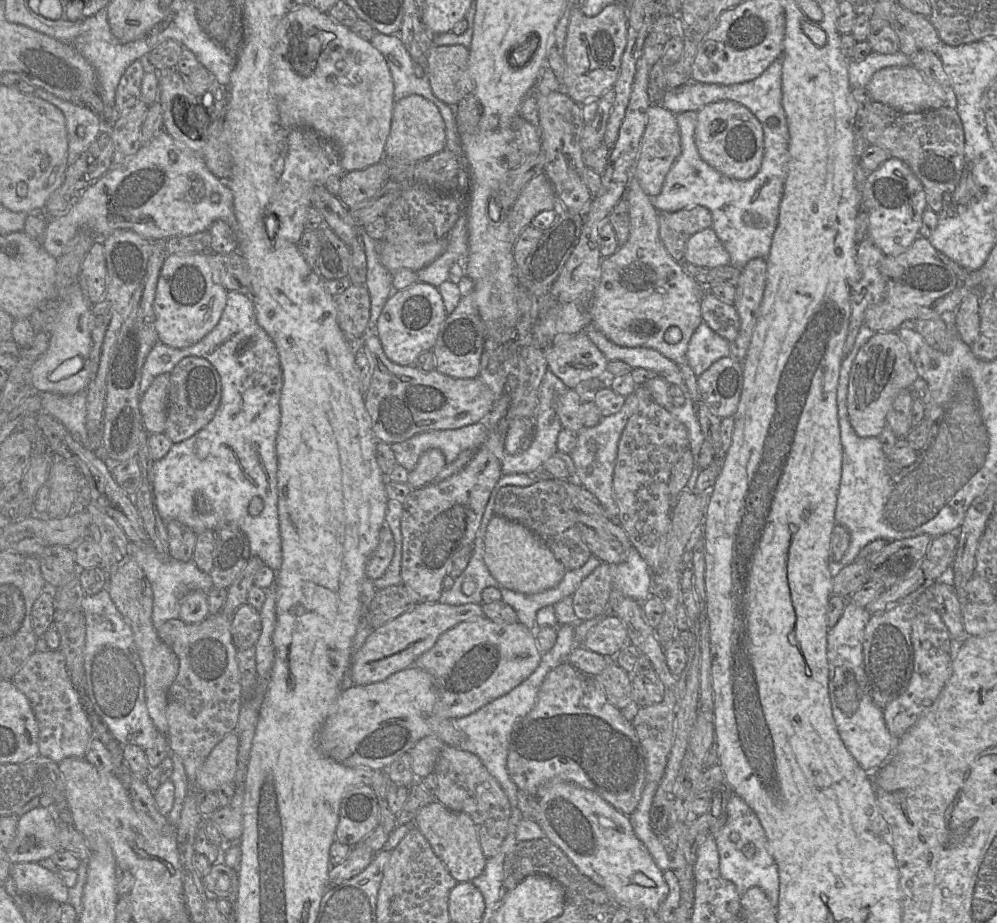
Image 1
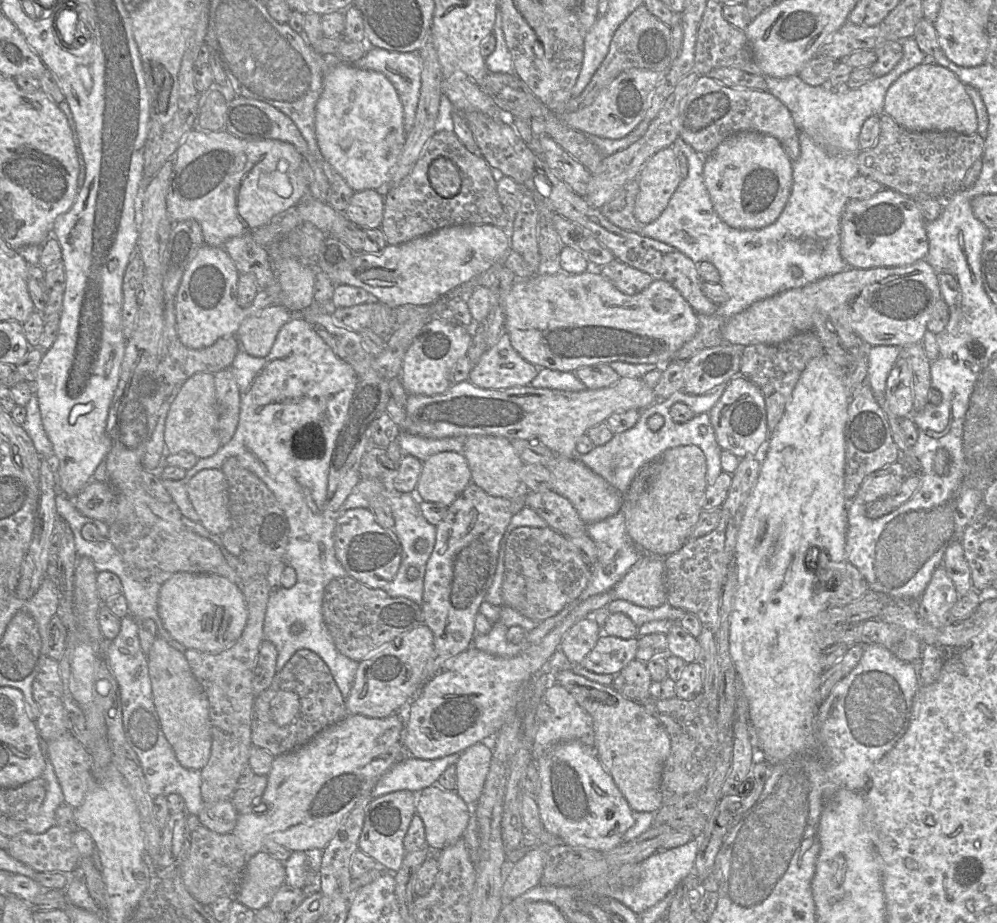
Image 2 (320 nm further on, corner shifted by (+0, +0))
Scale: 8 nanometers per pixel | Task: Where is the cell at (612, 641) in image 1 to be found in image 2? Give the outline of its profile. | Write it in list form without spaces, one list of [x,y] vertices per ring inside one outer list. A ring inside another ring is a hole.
[[[601,635],[580,665],[597,674],[617,675],[636,658],[637,644],[637,638]]]

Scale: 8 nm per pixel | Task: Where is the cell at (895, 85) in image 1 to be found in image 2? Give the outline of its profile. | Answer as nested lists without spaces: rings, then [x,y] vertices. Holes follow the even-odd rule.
[[[920,64],[903,73],[888,88],[883,112],[911,132],[977,133],[976,111],[965,91],[965,85],[951,71],[937,64]]]

